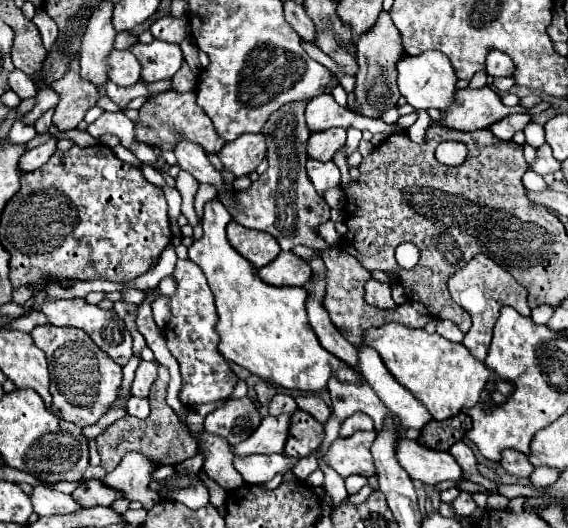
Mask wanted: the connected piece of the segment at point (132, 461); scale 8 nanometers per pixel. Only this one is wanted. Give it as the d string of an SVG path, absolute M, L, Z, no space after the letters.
M130 453L112 473L106 473L102 483L110 489L120 491L124 499L142 503L142 507L148 511L154 503L160 501L158 493L148 487L154 469L156 465L150 463L144 455Z

